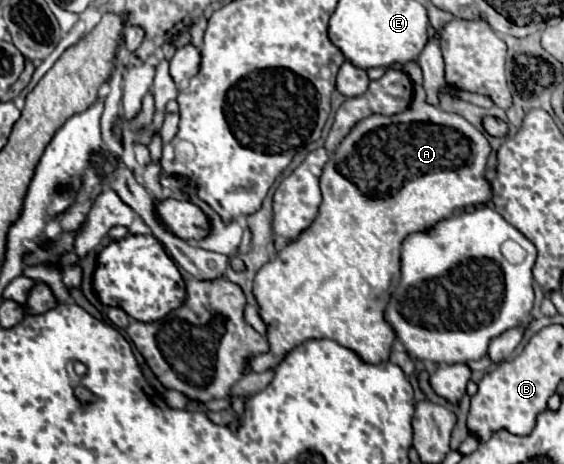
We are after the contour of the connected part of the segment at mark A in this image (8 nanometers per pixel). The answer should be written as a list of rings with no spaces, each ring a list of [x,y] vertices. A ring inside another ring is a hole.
[[[417,86],[415,90],[415,96],[413,96],[413,102],[411,106],[401,112],[401,114],[395,114],[395,116],[381,116],[381,114],[371,114],[369,118],[363,118],[359,120],[351,132],[343,138],[343,142],[337,146],[337,150],[331,154],[329,162],[325,164],[323,168],[323,174],[321,174],[321,192],[323,192],[323,202],[319,206],[319,214],[317,218],[295,238],[295,240],[289,240],[285,242],[285,246],[281,250],[277,250],[275,258],[269,260],[255,276],[253,280],[253,296],[257,300],[257,306],[259,306],[259,316],[261,320],[267,324],[267,342],[269,342],[269,352],[263,354],[263,356],[255,356],[251,360],[251,368],[253,372],[267,372],[271,368],[277,368],[279,362],[297,346],[297,344],[303,344],[307,340],[317,340],[317,338],[331,338],[335,340],[337,344],[345,346],[345,348],[351,348],[363,362],[367,364],[379,364],[383,360],[389,360],[389,350],[391,350],[391,344],[395,340],[395,334],[391,330],[391,326],[385,322],[383,318],[383,312],[385,312],[385,306],[389,302],[389,296],[391,292],[395,290],[395,286],[399,284],[399,252],[401,252],[401,242],[407,234],[411,232],[417,232],[417,230],[425,230],[429,226],[433,226],[435,222],[443,220],[443,218],[449,218],[455,210],[459,208],[465,208],[465,206],[477,206],[477,204],[485,204],[489,198],[491,198],[491,186],[489,182],[483,178],[483,172],[485,172],[485,164],[487,164],[487,156],[491,152],[491,146],[489,142],[485,140],[483,132],[479,132],[475,126],[471,126],[463,116],[459,114],[451,114],[451,112],[443,112],[435,106],[431,106],[427,100],[425,100],[425,90],[421,86]],[[367,162],[377,162],[377,180],[399,180],[403,178],[405,182],[401,184],[401,188],[393,188],[391,194],[385,194],[385,192],[361,192],[359,186],[351,180],[367,180],[367,170],[365,170],[365,164]]]

